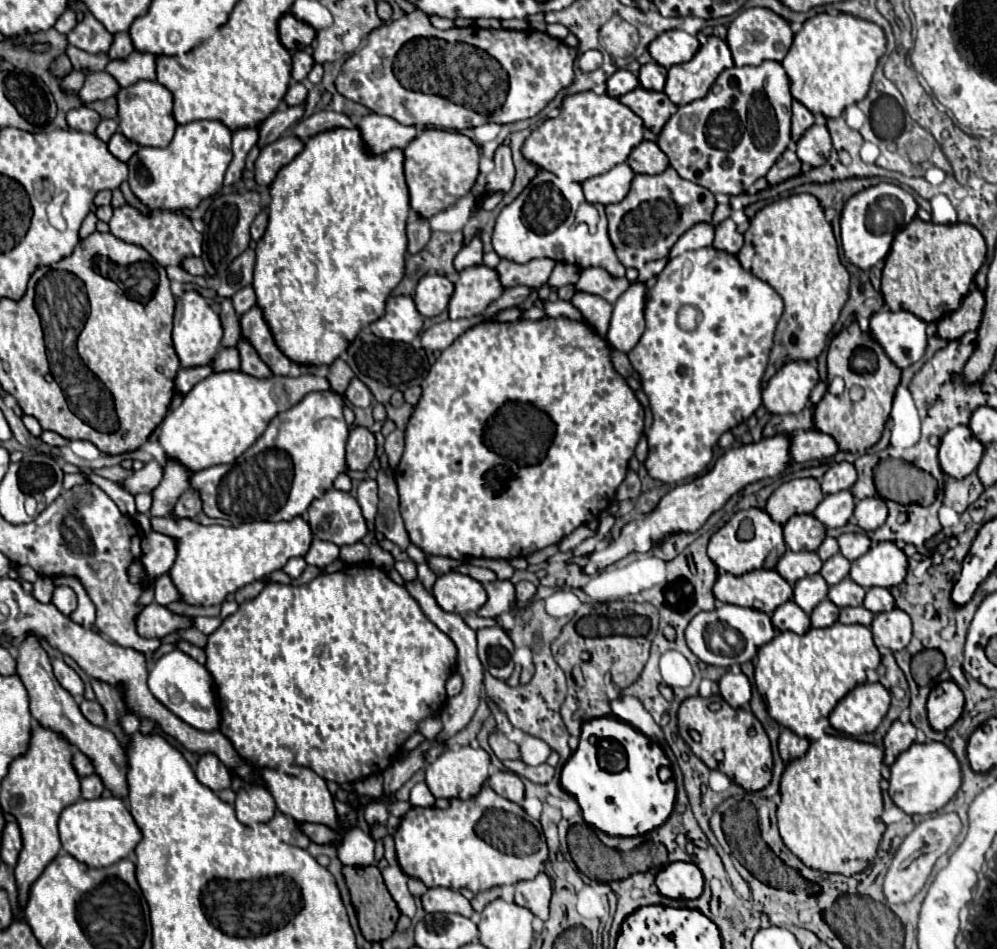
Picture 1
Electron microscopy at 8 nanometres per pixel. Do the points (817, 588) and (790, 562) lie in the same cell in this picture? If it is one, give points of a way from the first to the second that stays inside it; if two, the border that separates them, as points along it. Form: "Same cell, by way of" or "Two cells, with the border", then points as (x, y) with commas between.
Two cells, with the border (793, 586), (795, 586), (795, 583), (797, 583), (797, 581), (800, 581), (801, 579), (808, 577), (809, 575), (816, 575), (817, 573), (820, 573)

